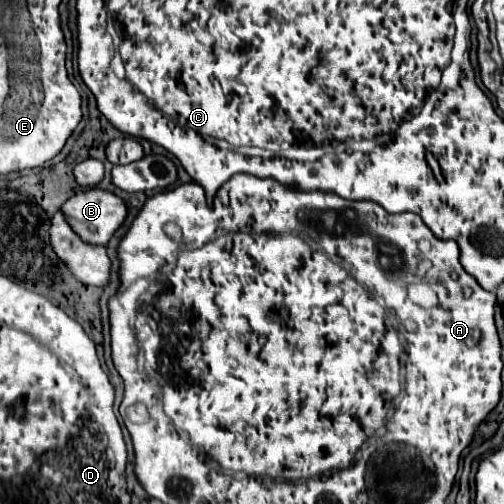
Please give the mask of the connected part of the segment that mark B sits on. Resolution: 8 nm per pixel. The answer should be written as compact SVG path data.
M88 189L70 197L62 213L82 241L106 245L128 217L128 205L112 191Z

